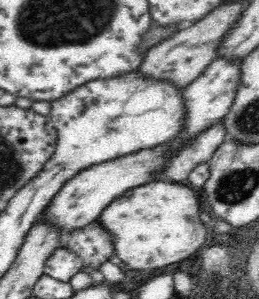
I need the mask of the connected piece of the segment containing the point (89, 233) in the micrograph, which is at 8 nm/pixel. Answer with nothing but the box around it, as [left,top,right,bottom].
[66,221,113,268]

